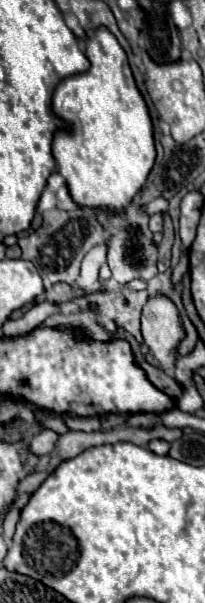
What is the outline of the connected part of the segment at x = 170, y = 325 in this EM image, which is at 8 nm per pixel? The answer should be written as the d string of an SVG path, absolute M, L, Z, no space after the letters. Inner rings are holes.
M156 294L144 304L142 336L150 354L158 360L158 366L170 374L176 362L178 344L184 340L186 332L178 310L168 296Z

